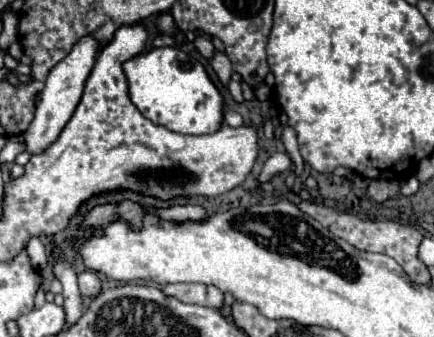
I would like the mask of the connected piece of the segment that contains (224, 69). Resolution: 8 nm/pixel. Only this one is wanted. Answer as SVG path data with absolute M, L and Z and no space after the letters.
M214 51L212 59L210 59L210 65L212 65L212 69L216 71L220 83L222 83L222 85L228 85L230 75L232 75L232 63L230 63L228 55L226 55L224 51Z

